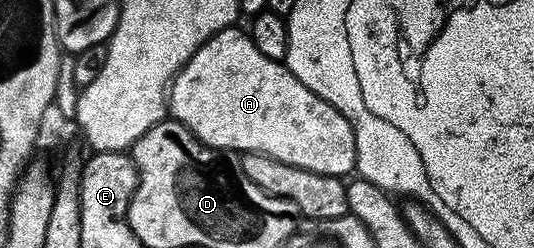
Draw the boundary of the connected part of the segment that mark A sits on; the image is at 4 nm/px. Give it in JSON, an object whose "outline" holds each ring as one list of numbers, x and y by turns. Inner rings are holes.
{"outline":[[239,27,230,29,222,29,217,31,199,48,198,53,183,66,177,77,177,86,179,90,173,93,173,104,170,106,169,113,172,118,190,131,194,137,201,139,205,144,211,145,214,149,226,149,228,151,238,151,240,154,245,153,268,153,270,157,276,157,281,163,289,163,295,165,299,169,308,169,314,173,324,173,330,177,340,179,346,178,347,172,352,172,355,169,355,132,353,127,347,122,347,117,341,111,337,111,332,102,325,96,318,97,313,90,304,83,298,76,288,71,286,64,283,61,274,61,269,59,269,55,261,55,261,51,257,51,257,47,253,44,250,36,246,32,243,33]]}

